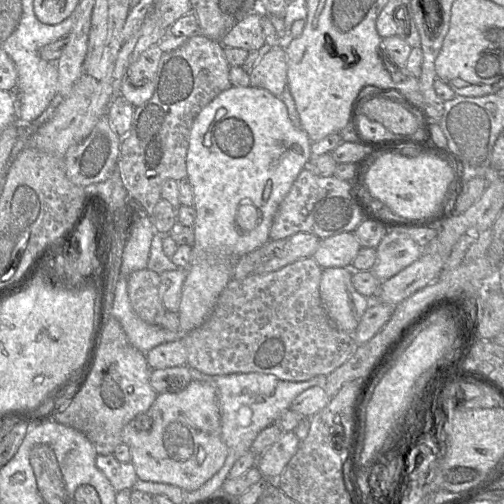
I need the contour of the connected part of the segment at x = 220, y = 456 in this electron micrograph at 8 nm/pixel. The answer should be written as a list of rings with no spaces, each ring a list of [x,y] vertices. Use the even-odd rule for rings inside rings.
[[[191,380],[186,385],[186,388],[179,392],[167,392],[164,394],[158,394],[154,403],[151,405],[147,412],[138,414],[124,426],[122,430],[122,443],[126,444],[130,449],[130,462],[135,468],[138,479],[142,481],[173,485],[181,488],[184,491],[195,491],[199,489],[221,469],[228,455],[228,448],[221,437],[221,416],[216,388],[208,382]]]

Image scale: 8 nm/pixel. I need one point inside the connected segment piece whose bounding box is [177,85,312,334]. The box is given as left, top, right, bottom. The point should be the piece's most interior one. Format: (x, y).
(244, 154)

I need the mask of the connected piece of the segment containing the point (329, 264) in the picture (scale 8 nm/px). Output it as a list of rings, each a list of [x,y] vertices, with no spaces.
[[[354,232],[321,239],[312,258],[322,268],[348,268],[362,248]]]

